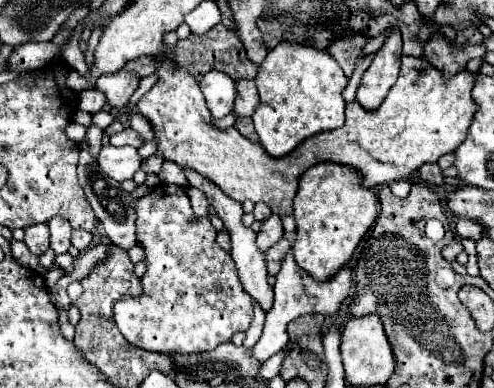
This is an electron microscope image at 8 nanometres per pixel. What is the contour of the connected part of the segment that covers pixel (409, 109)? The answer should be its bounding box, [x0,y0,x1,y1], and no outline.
[137,54,477,216]

